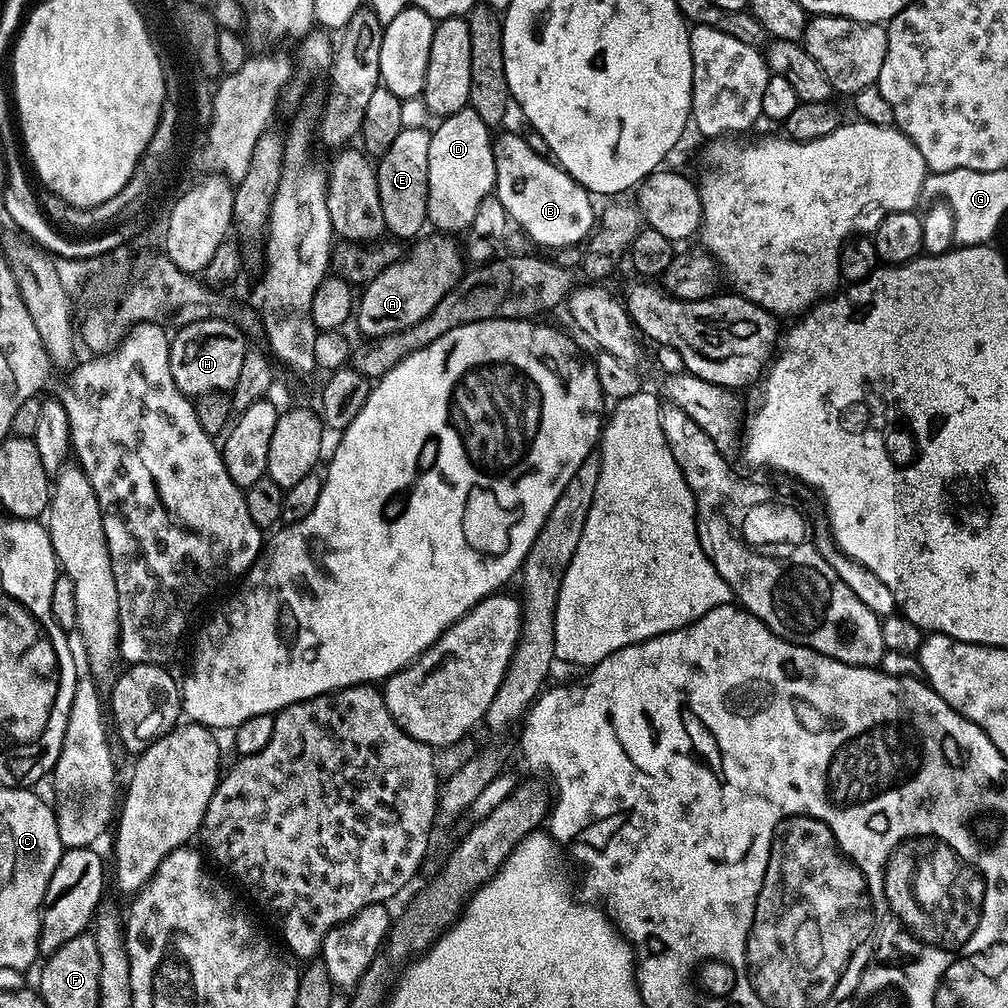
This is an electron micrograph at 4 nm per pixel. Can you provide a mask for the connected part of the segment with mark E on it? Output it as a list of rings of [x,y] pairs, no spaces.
[[[405,126],[398,138],[394,138],[390,150],[386,150],[386,154],[379,157],[376,164],[378,198],[382,202],[384,226],[401,242],[419,237],[423,233],[420,231],[428,224],[428,159],[431,137],[432,133],[427,127]]]

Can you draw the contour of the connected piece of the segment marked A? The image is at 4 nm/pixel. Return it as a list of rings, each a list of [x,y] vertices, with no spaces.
[[[432,234],[429,240],[424,239],[417,239],[399,264],[382,270],[378,278],[363,285],[361,292],[364,293],[361,296],[359,293],[358,303],[354,308],[354,324],[356,320],[357,326],[365,332],[365,337],[389,336],[422,322],[422,318],[426,318],[426,314],[430,314],[430,310],[434,310],[434,306],[442,302],[445,294],[460,279],[462,252],[461,249],[460,252],[456,249],[456,244],[452,241],[455,239],[444,234]]]

